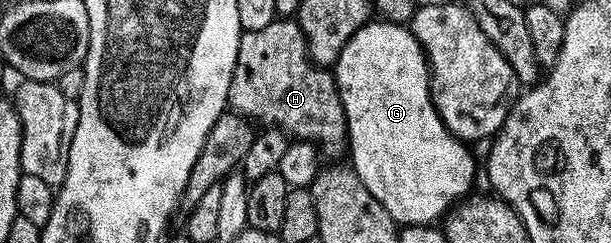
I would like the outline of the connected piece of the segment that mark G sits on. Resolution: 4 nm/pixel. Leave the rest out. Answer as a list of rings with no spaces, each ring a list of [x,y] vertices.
[[[383,19],[369,20],[368,24],[363,25],[358,31],[354,31],[354,35],[350,35],[346,47],[342,47],[334,66],[334,76],[342,99],[344,114],[348,120],[348,144],[346,149],[350,157],[352,153],[350,165],[351,168],[355,169],[358,179],[362,179],[362,183],[366,183],[366,191],[370,191],[370,195],[374,195],[374,199],[378,199],[378,203],[382,203],[382,207],[386,207],[386,211],[392,216],[392,220],[396,222],[397,226],[430,225],[439,222],[453,208],[454,202],[463,198],[471,190],[468,188],[471,187],[472,180],[476,177],[476,161],[472,158],[471,151],[468,150],[471,148],[465,142],[459,141],[444,126],[438,111],[434,107],[432,93],[428,89],[428,61],[425,59],[422,47],[412,33],[411,28],[395,25],[392,21]]]

